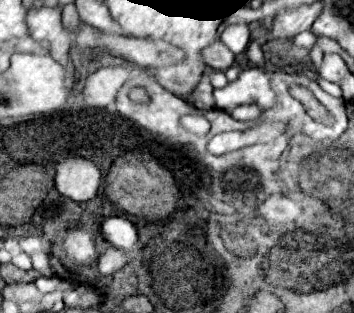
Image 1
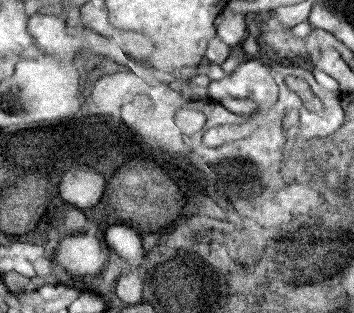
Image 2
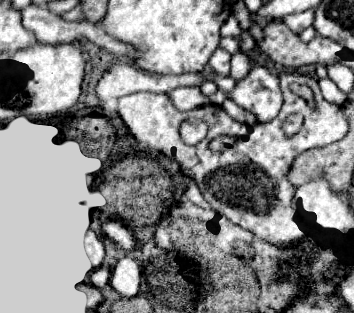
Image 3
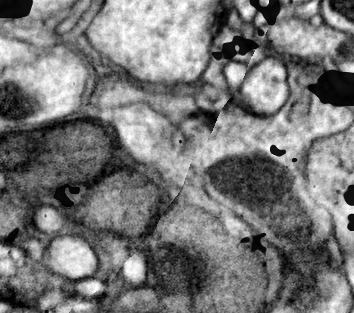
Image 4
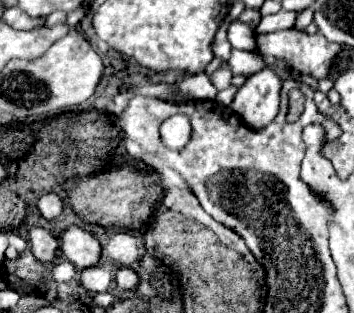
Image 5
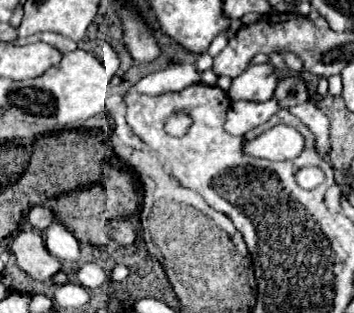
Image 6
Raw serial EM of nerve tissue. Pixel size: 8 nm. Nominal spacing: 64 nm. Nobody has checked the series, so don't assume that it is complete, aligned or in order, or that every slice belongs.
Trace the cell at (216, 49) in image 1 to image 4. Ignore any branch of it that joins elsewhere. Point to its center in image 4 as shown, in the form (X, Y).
(215, 75)

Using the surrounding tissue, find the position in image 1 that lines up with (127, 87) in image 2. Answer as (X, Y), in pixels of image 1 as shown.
(123, 79)

